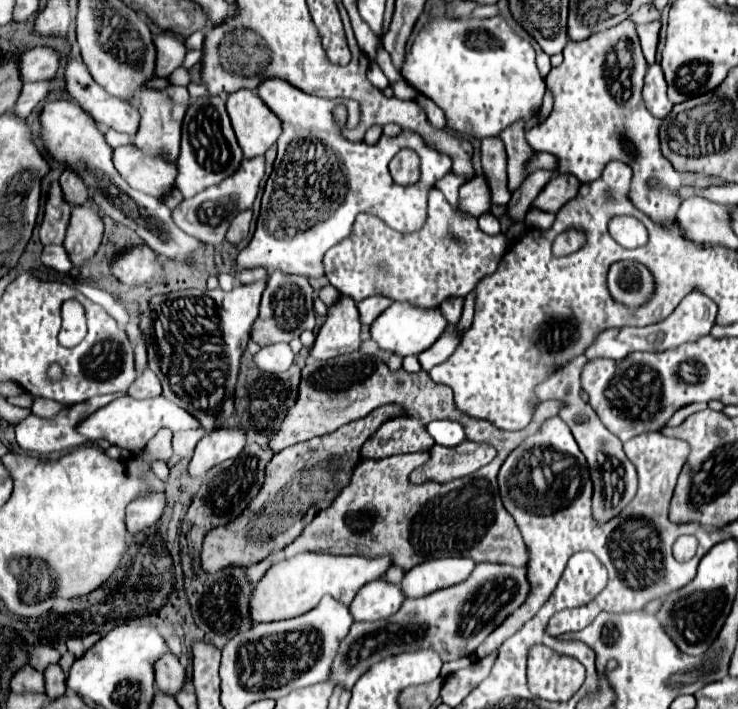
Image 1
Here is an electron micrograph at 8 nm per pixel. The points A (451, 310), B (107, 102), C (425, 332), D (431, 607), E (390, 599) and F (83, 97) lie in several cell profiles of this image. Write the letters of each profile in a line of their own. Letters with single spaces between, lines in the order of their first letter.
A
B F
C
D
E

